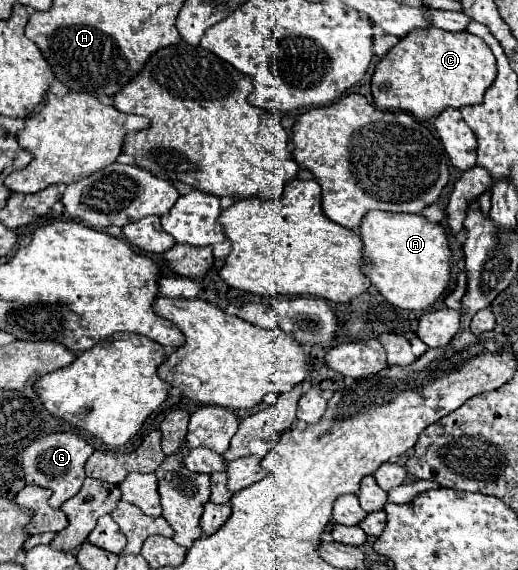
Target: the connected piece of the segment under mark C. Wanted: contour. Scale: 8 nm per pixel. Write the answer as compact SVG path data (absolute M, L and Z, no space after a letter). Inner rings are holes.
M433 27L409 33L379 61L371 79L371 93L379 109L407 111L425 121L447 107L461 109L481 103L495 77L495 57L483 39L467 31L449 33Z

